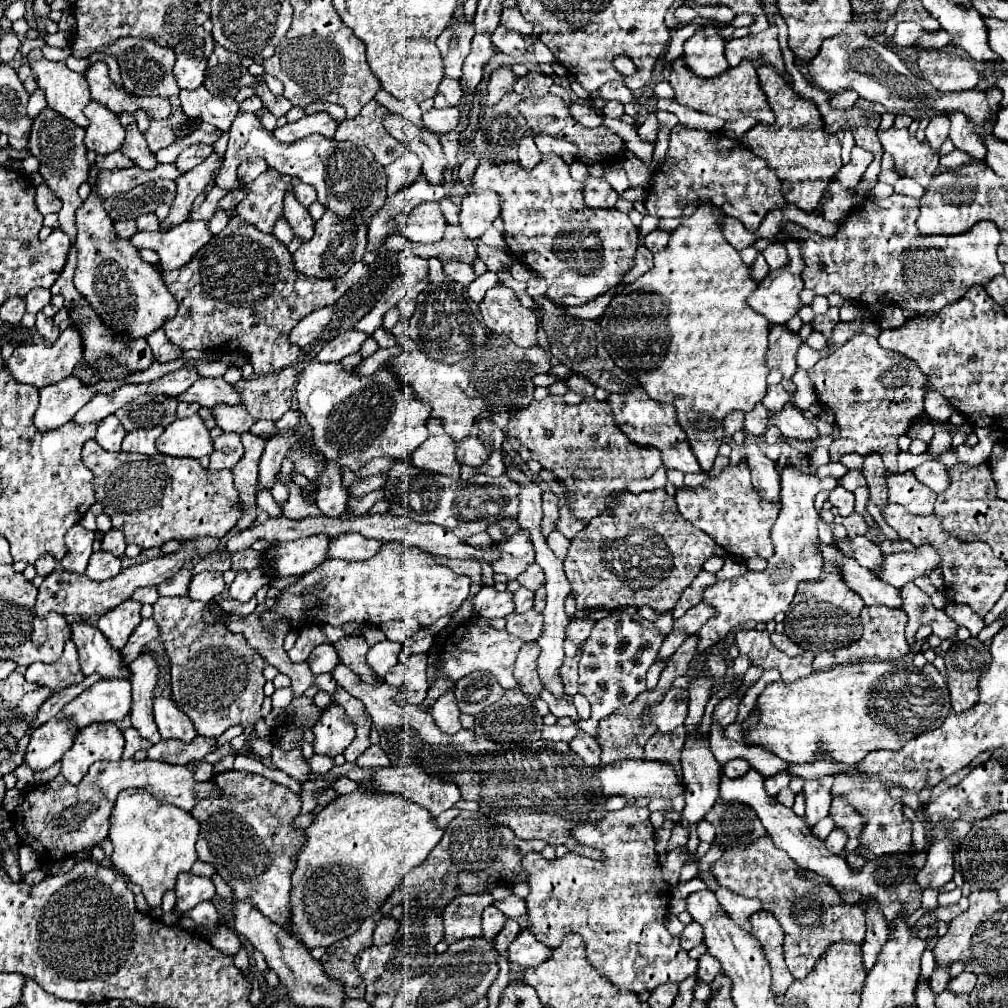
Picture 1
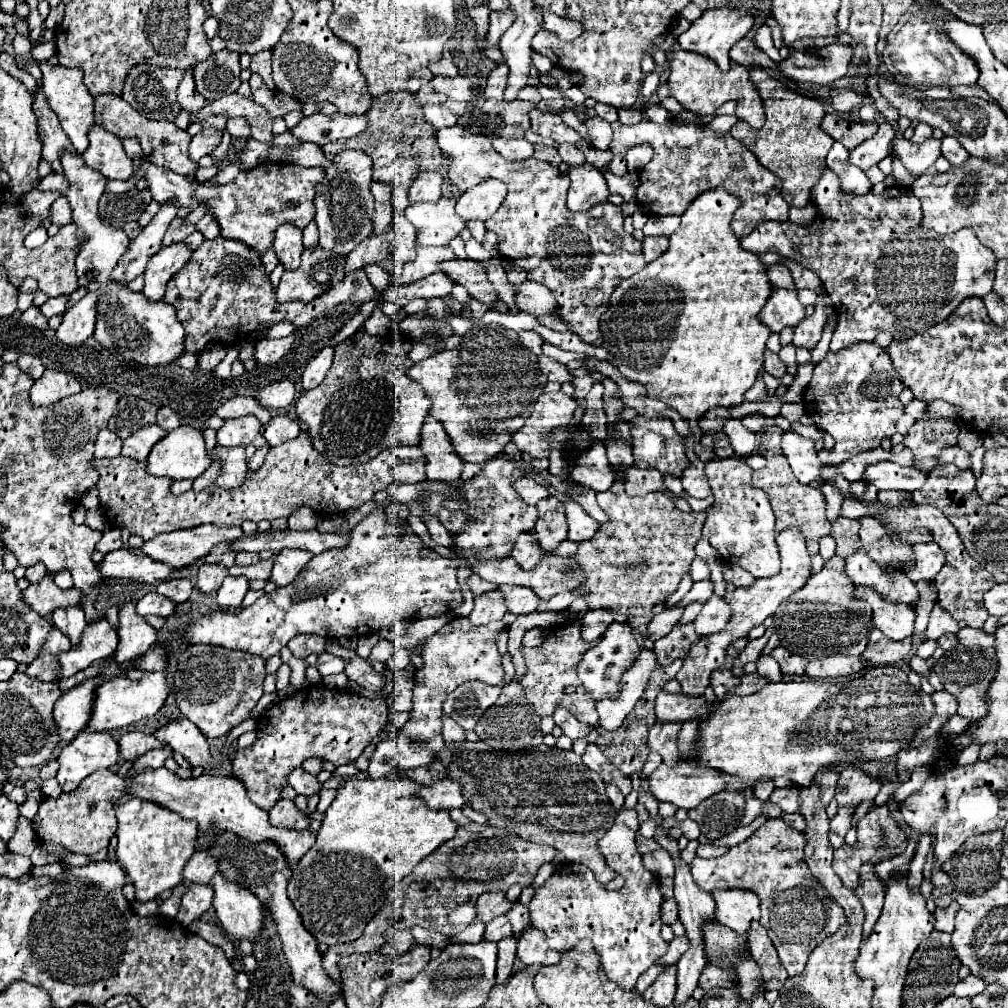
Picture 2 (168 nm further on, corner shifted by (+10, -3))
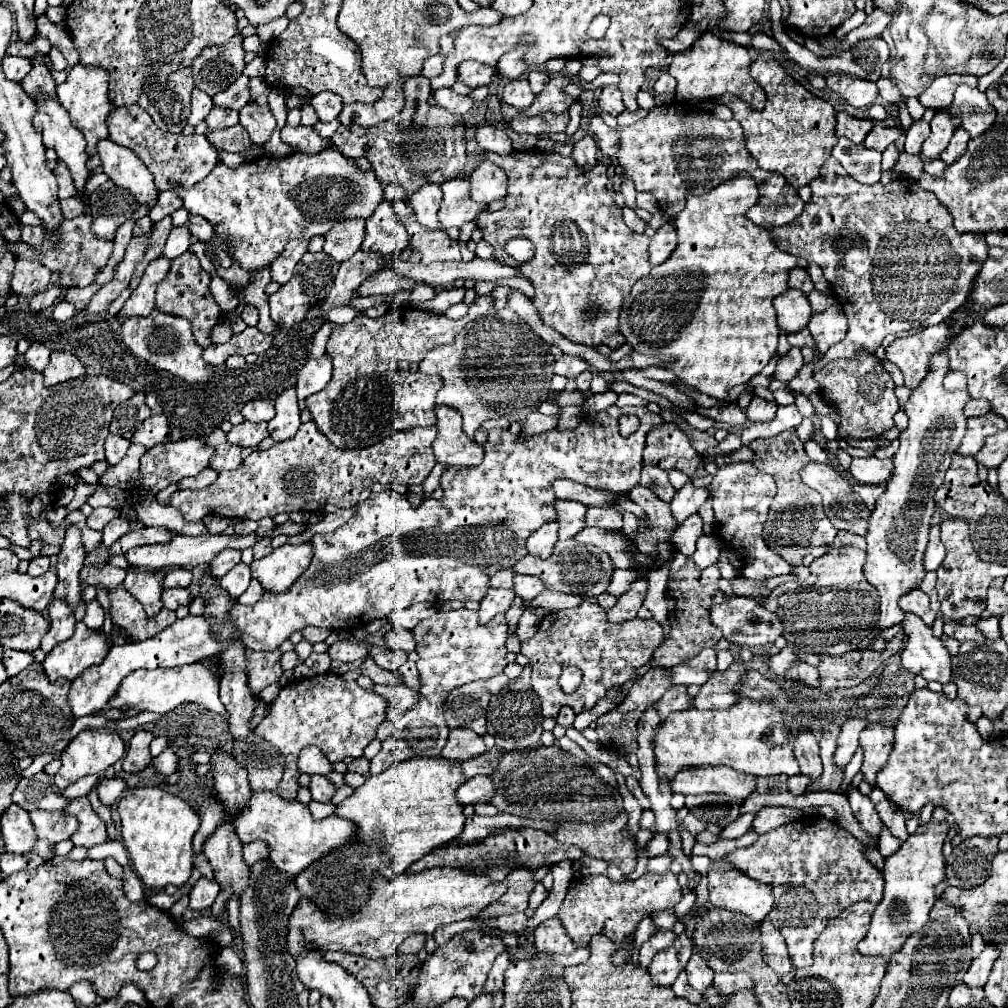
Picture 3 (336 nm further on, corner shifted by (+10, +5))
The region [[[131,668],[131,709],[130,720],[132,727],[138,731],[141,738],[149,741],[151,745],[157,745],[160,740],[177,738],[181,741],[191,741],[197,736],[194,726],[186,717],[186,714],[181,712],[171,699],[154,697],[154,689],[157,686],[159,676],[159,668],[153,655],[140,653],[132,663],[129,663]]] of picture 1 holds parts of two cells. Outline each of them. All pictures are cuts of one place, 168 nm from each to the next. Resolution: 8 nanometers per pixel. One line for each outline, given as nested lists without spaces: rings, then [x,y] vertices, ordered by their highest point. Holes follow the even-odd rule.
[[[140,653],[132,663],[131,668],[131,709],[132,727],[138,731],[141,738],[157,745],[160,737],[153,715],[154,689],[157,686],[159,668],[153,655]]]
[[[154,697],[153,715],[160,737],[163,739],[177,738],[186,742],[197,736],[191,721],[171,699]]]

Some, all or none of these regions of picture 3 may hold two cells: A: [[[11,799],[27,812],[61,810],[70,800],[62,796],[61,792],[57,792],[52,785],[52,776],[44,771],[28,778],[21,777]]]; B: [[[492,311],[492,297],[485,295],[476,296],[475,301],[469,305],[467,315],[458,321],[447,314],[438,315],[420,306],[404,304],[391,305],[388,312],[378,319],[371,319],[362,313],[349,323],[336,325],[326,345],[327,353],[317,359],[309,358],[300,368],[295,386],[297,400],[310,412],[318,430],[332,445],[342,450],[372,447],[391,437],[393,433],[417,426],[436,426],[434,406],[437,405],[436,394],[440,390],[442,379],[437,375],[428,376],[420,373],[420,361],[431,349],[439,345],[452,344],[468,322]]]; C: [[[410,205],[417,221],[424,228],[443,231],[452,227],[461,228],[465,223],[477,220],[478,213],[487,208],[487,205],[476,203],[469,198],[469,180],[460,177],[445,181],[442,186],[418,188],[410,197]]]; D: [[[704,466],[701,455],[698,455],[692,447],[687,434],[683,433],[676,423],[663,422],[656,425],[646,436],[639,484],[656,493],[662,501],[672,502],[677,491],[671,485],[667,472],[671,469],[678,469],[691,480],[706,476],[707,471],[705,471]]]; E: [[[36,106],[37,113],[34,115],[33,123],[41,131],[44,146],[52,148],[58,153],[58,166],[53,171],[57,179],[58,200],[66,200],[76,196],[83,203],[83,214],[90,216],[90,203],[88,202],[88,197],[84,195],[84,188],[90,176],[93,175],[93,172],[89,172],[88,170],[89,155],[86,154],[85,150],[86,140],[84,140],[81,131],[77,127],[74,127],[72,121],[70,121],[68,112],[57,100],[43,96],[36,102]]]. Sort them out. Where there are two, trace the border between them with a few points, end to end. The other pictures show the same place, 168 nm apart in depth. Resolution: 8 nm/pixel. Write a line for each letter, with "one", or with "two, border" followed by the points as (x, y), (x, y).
A: one
B: two, border (327, 351), (332, 364), (331, 376), (328, 382), (322, 390), (314, 392), (300, 401)
C: two, border (441, 186), (442, 197), (436, 212), (439, 229)
D: two, border (643, 464), (655, 464), (666, 472)
E: two, border (58, 160), (70, 173), (75, 195)

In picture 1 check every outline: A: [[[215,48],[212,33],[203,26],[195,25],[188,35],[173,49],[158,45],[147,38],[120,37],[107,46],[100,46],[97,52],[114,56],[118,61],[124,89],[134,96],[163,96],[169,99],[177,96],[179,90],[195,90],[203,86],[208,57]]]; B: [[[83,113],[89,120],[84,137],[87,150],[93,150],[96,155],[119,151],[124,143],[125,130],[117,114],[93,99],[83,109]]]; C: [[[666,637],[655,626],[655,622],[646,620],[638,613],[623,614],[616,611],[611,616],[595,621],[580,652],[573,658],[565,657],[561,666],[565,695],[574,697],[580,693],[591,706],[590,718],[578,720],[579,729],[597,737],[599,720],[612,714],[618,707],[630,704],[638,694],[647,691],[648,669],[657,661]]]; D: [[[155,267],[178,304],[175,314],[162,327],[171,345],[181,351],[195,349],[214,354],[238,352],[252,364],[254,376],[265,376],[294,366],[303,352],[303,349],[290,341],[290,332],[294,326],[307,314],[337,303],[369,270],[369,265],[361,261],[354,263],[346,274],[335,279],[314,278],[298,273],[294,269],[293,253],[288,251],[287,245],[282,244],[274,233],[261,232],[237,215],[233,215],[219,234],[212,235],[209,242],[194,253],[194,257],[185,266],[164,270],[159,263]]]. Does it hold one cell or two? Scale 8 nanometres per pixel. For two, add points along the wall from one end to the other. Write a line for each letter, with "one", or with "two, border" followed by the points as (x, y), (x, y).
A: two, border (173, 49), (174, 62), (172, 73), (174, 81), (180, 89)
B: one
C: two, border (580, 652), (578, 661), (579, 692)
D: one

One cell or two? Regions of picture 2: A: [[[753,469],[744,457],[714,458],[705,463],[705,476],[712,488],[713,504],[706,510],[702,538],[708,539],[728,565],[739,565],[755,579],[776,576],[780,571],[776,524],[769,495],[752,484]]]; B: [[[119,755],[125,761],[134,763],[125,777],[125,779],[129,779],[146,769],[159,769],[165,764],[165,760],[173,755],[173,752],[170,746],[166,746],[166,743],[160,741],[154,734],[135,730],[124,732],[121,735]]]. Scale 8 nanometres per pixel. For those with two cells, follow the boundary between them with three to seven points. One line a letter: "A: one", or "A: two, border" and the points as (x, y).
A: one
B: two, border (165, 746), (150, 749), (133, 762)

